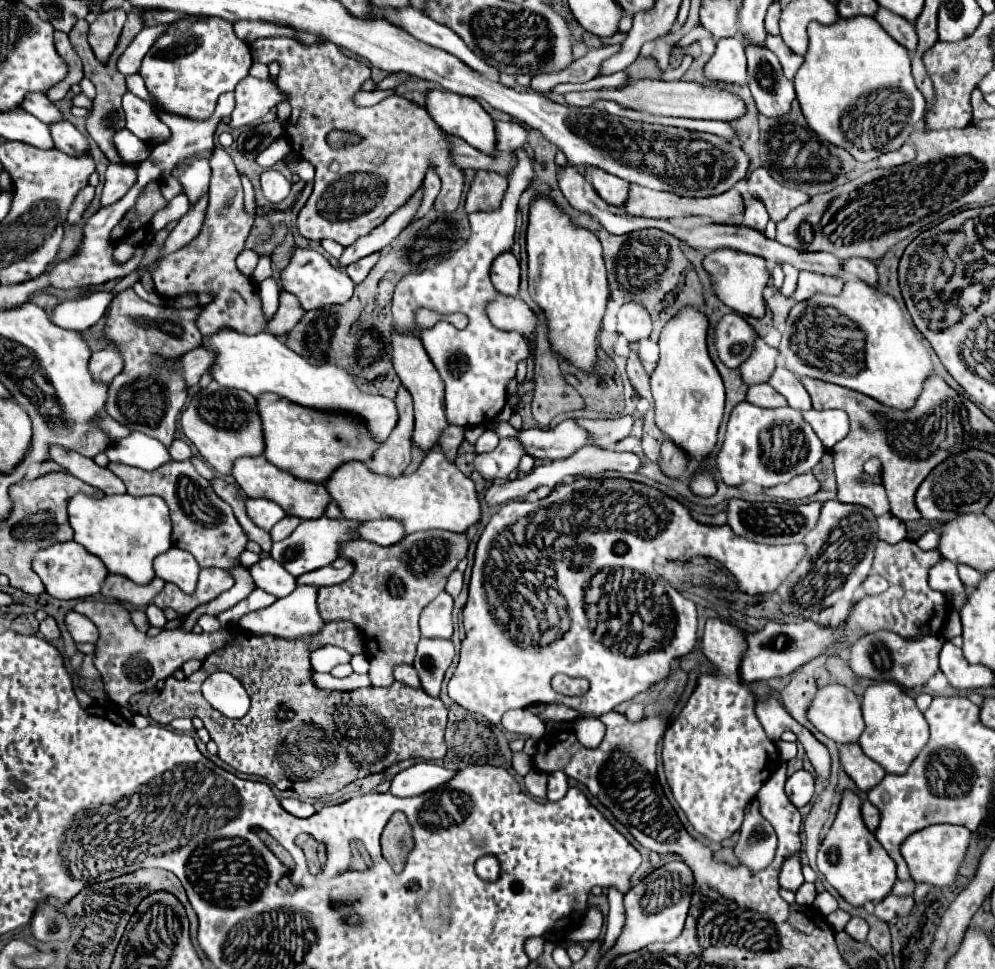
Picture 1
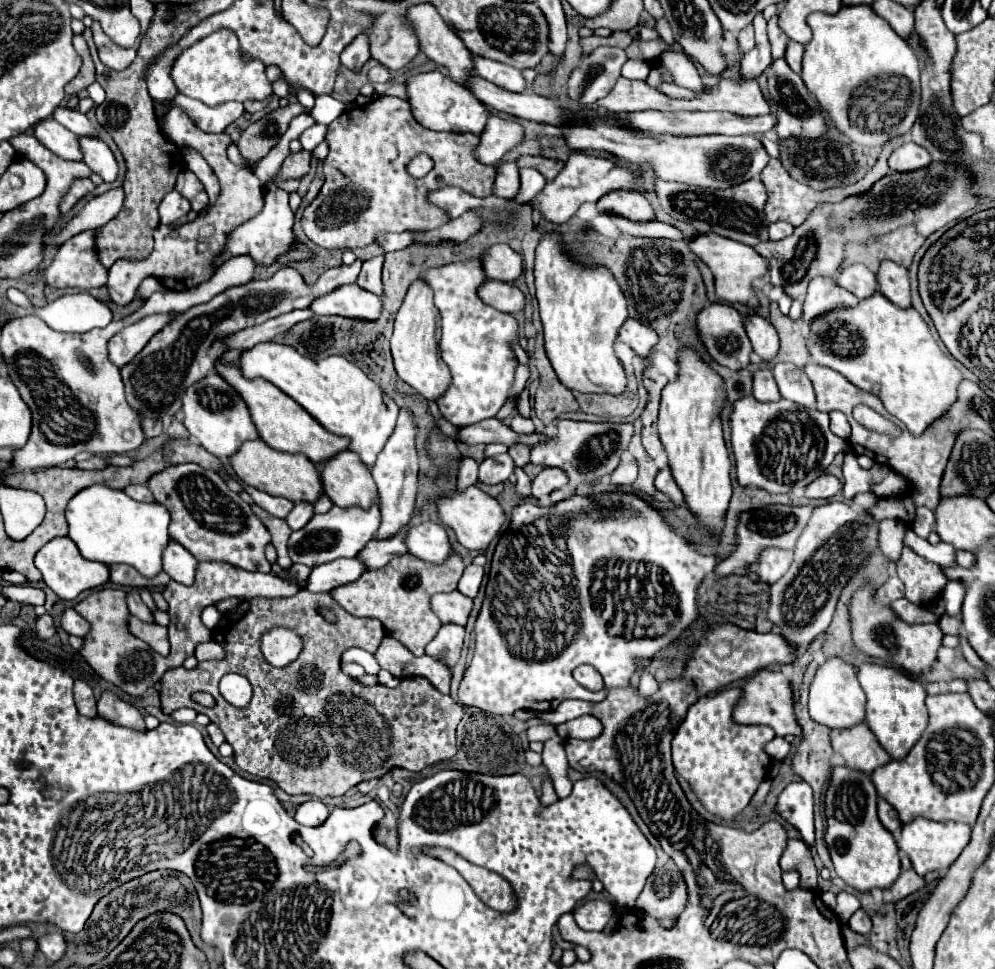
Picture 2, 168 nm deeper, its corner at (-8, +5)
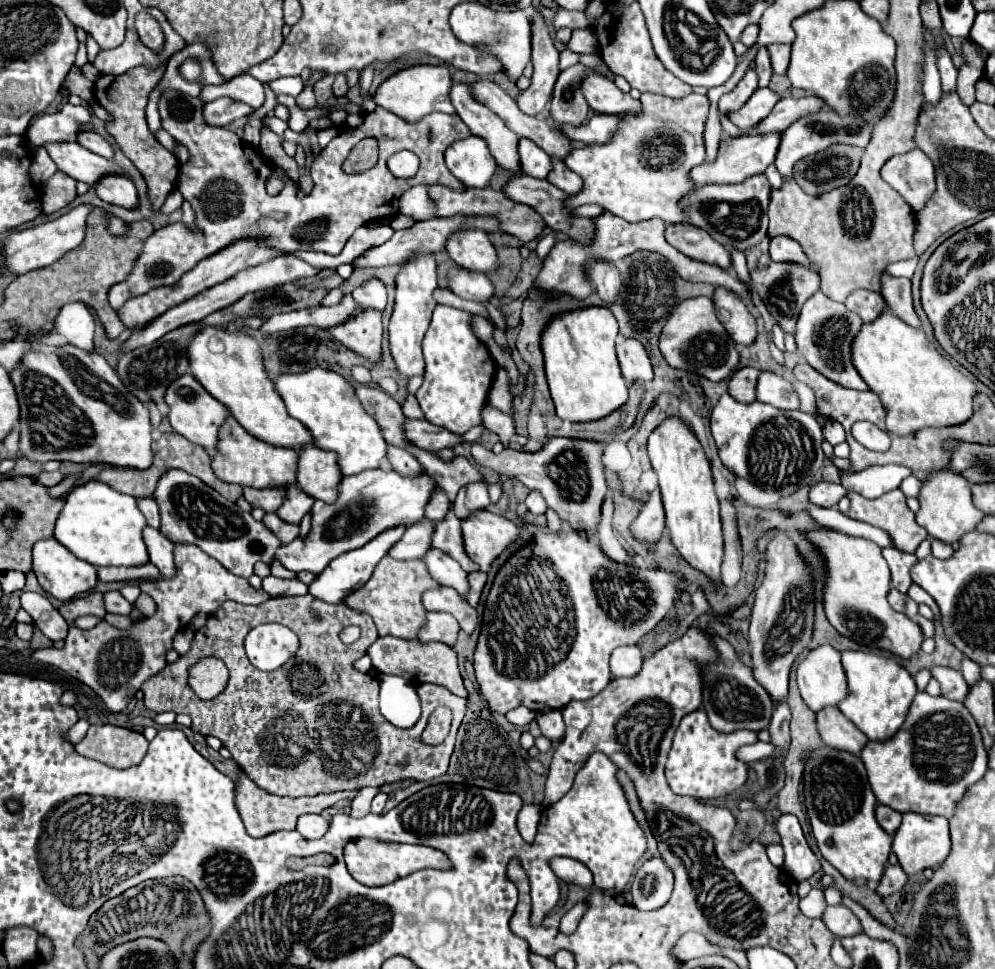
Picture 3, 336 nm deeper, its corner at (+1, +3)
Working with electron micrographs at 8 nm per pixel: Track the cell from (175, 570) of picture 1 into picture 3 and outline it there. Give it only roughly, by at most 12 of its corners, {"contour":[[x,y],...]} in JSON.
{"contour":[[151,526],[143,540],[161,576],[175,574],[173,542]]}

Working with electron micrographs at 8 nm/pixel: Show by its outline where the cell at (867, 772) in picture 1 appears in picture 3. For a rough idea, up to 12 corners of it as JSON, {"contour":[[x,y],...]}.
{"contour":[[837,708],[817,712],[821,740],[859,754],[869,742]]}

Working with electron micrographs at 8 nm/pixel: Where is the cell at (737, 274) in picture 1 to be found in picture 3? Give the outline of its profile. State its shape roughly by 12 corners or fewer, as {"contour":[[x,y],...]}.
{"contour":[[669,224],[665,240],[689,258],[731,268],[727,248],[693,224]]}

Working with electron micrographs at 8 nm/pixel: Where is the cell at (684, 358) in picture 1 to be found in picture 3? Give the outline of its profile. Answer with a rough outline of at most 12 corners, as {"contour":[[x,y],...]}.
{"contour":[[679,418],[649,436],[671,544],[721,584],[711,464]]}

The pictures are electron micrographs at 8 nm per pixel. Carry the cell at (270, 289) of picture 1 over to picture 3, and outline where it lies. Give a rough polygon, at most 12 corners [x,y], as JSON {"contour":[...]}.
{"contour":[[323,368],[271,374],[289,416],[343,476],[387,442],[353,386]]}

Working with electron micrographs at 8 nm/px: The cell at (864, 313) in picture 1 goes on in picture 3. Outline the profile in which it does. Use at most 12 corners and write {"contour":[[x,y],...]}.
{"contour":[[883,312],[853,364],[905,436],[973,416],[974,376]]}

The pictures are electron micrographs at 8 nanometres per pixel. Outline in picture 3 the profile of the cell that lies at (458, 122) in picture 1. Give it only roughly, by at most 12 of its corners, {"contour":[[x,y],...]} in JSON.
{"contour":[[417,64],[381,82],[373,100],[407,122],[455,114],[447,66]]}

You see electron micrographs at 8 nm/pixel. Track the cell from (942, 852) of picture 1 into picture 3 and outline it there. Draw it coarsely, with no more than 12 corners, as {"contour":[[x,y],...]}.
{"contour":[[905,812],[893,852],[905,874],[951,850],[943,816]]}

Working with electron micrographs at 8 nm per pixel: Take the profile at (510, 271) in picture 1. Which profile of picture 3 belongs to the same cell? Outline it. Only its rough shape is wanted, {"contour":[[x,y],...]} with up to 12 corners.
{"contour":[[459,228],[447,240],[455,264],[497,270],[497,252],[481,228]]}

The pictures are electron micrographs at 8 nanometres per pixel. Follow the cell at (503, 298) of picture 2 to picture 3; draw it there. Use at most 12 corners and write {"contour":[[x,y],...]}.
{"contour":[[449,272],[447,288],[465,300],[487,302],[493,284],[481,272]]}

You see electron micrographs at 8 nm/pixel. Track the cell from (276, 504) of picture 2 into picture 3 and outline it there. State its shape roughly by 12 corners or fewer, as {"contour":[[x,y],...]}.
{"contour":[[245,488],[243,496],[253,508],[275,512],[285,488]]}

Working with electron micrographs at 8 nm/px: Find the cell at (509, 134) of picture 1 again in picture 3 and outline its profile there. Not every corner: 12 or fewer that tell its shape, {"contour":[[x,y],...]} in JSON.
{"contour":[[485,140],[453,142],[449,172],[467,188],[485,188],[497,168]]}

